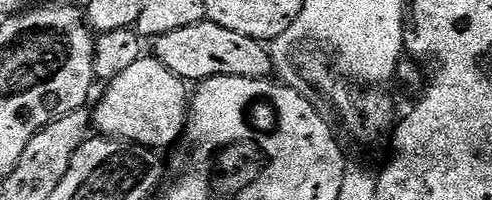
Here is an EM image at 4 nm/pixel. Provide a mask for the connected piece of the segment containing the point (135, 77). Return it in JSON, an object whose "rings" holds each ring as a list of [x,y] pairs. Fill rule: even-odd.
{"rings":[[[143,57],[135,61],[135,65],[130,65],[128,69],[123,69],[119,77],[108,80],[105,96],[101,99],[101,104],[91,115],[92,122],[97,125],[101,131],[100,134],[105,137],[116,137],[131,143],[138,143],[144,147],[162,149],[169,147],[178,138],[184,136],[185,125],[189,117],[190,92],[185,92],[187,87],[186,80],[181,79],[171,69],[164,67],[156,57]]]}

